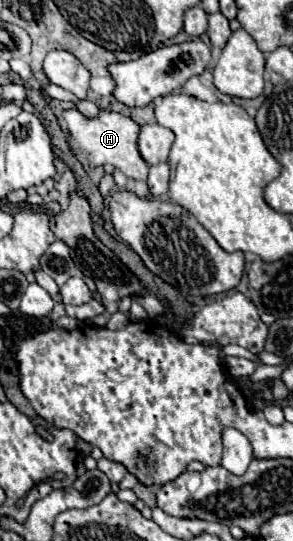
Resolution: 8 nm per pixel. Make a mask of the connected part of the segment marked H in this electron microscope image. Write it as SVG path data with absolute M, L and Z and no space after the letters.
M67 108L61 112L59 124L65 134L69 134L69 144L79 160L87 160L89 166L105 166L113 164L117 170L121 170L127 178L133 180L147 180L149 166L139 156L137 150L137 136L139 136L139 124L135 124L129 116L111 112L111 110L99 110L95 118L87 118L77 108Z

